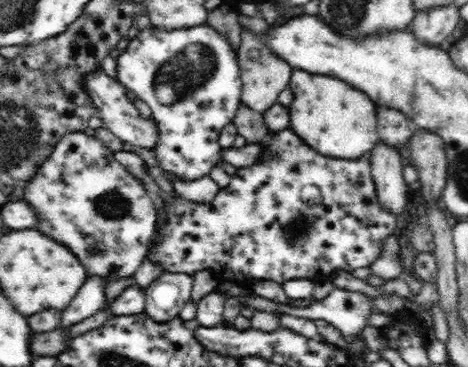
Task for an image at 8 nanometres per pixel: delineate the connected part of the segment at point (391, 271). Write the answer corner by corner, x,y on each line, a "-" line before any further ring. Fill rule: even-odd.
390,233
386,239
383,240
380,255
369,265
372,275
385,280
393,280
400,277
404,266
400,260
400,243
398,236

